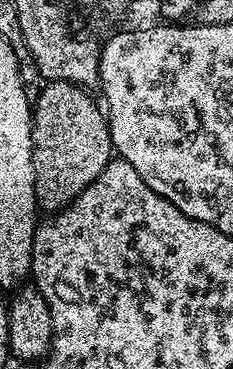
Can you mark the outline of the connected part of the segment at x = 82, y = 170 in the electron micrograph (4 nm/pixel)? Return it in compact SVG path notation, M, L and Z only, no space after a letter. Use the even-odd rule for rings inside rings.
M46 81L39 98L32 102L32 167L34 168L34 194L43 210L57 211L75 201L100 175L112 159L114 145L110 142L110 122L103 106L89 97L87 90L70 81Z

